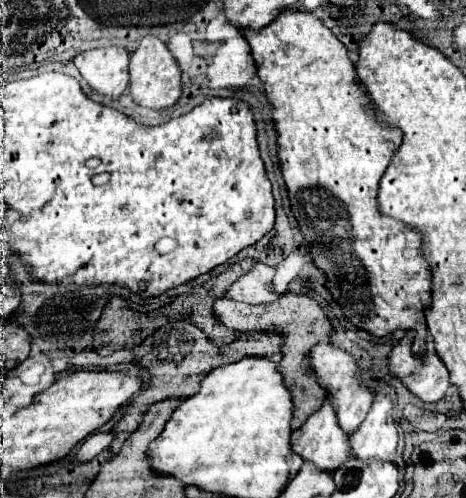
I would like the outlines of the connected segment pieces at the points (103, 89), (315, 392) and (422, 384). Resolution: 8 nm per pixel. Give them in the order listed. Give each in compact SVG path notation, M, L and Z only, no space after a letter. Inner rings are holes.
M122 47L92 49L76 55L74 59L84 81L102 95L118 99L128 87L130 55Z
M294 293L280 295L270 305L248 305L248 303L236 303L236 301L222 297L222 299L216 299L216 303L214 303L214 315L218 317L218 321L224 327L232 329L234 333L276 331L282 335L282 339L284 339L282 341L282 361L278 363L278 371L282 371L286 389L290 389L290 395L294 401L292 429L298 429L312 413L316 413L322 407L322 403L326 399L326 391L318 385L318 381L310 369L308 353L316 343L328 341L332 325L316 301L312 301L306 295L294 295Z
M408 331L388 355L388 373L404 383L412 395L422 403L436 403L450 387L448 369L434 353L432 345L422 357L414 357L412 347L414 333Z

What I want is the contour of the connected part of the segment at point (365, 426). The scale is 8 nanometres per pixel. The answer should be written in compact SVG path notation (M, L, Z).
M376 395L374 403L360 425L350 437L350 455L360 461L390 461L396 451L398 431L392 419L392 399Z

